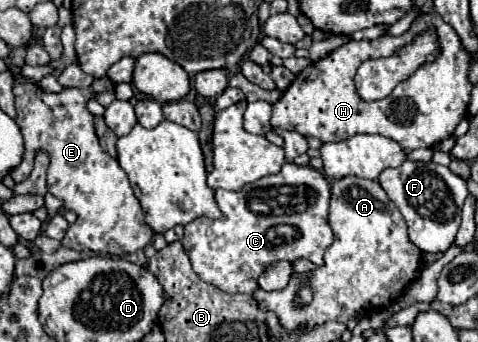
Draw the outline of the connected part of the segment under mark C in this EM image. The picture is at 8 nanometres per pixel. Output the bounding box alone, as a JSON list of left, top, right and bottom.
[182,162,334,294]

